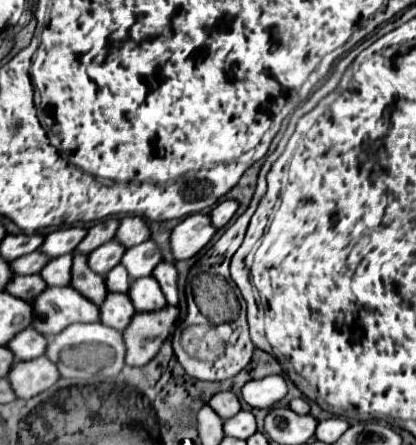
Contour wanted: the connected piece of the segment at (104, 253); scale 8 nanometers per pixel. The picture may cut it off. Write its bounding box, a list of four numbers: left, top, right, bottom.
[89,240,127,276]

